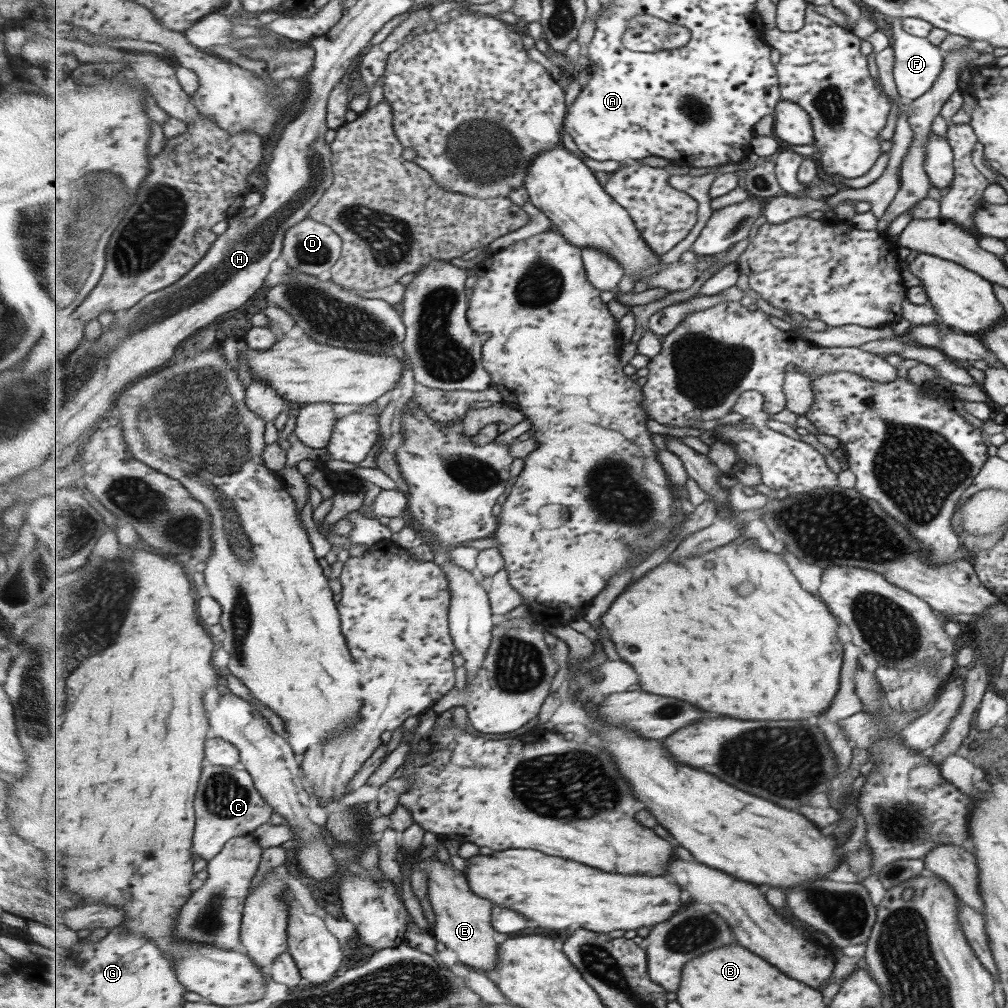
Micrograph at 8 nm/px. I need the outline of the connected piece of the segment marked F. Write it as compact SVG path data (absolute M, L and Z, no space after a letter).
M891 18L893 43L890 47L894 54L892 75L897 94L905 101L912 101L934 85L942 69L944 54L938 45L931 44L926 38L907 34L902 29L901 19Z

